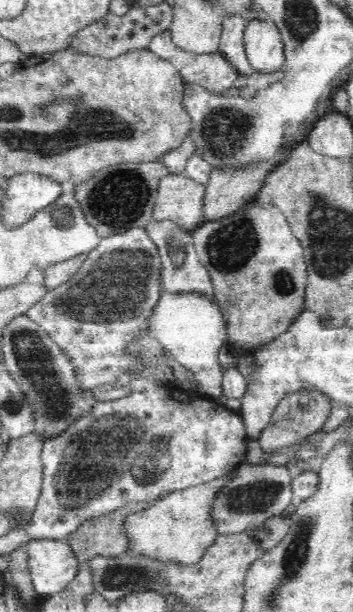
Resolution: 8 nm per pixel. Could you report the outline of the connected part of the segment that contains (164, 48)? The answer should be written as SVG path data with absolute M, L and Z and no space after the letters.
M170 30L156 34L149 50L174 64L186 84L198 83L209 92L224 93L234 87L238 70L222 54L196 53L181 50L173 41Z

